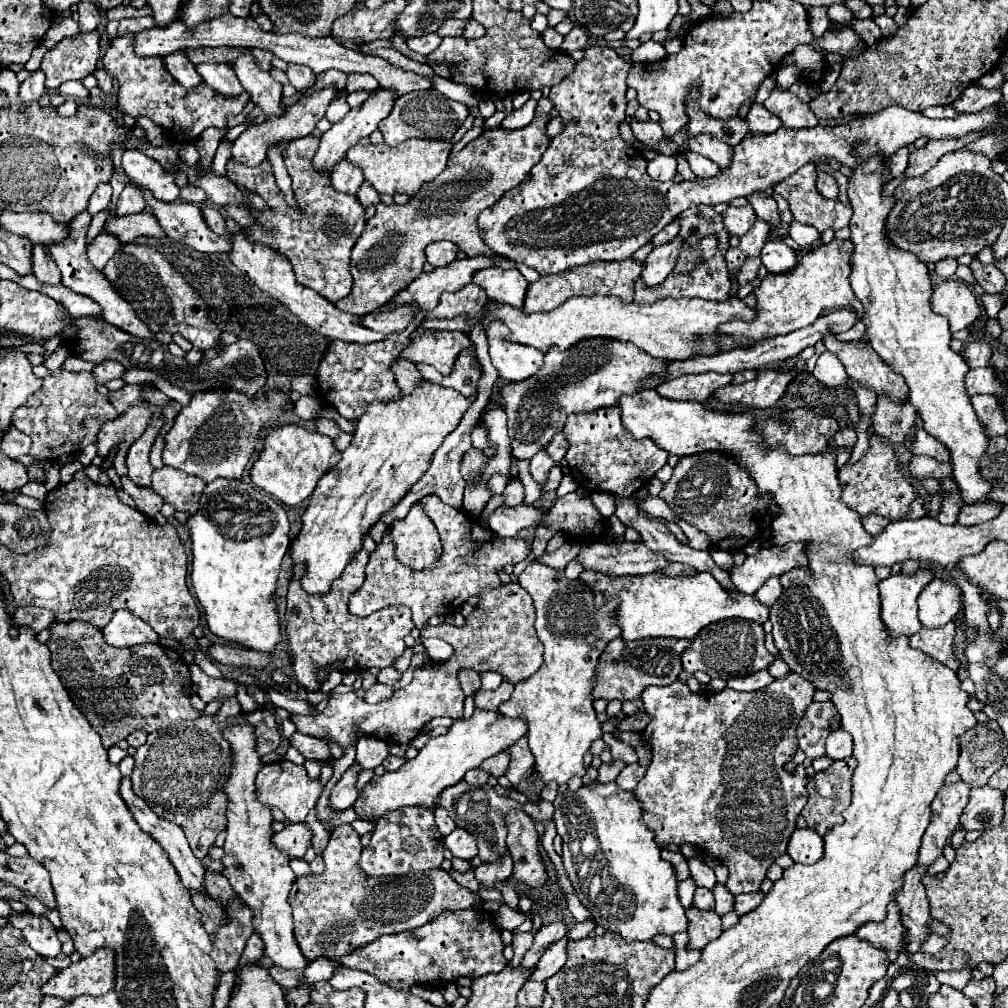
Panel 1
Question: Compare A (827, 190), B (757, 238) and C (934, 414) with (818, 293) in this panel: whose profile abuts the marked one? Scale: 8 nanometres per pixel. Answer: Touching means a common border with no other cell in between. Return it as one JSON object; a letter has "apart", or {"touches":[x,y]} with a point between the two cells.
{"A":"apart","B":"apart","C":{"touches":[850,269]}}

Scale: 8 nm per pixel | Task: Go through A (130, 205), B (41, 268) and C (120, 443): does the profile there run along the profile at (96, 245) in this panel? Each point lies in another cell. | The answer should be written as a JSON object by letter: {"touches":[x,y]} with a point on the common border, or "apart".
{"A":"apart","B":"apart","C":"apart"}

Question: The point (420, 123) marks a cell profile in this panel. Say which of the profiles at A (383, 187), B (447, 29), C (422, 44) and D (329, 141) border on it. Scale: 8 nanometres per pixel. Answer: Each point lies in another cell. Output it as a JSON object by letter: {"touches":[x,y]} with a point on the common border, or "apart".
{"A":{"touches":[415,137]},"B":"apart","C":"apart","D":{"touches":[389,113]}}

